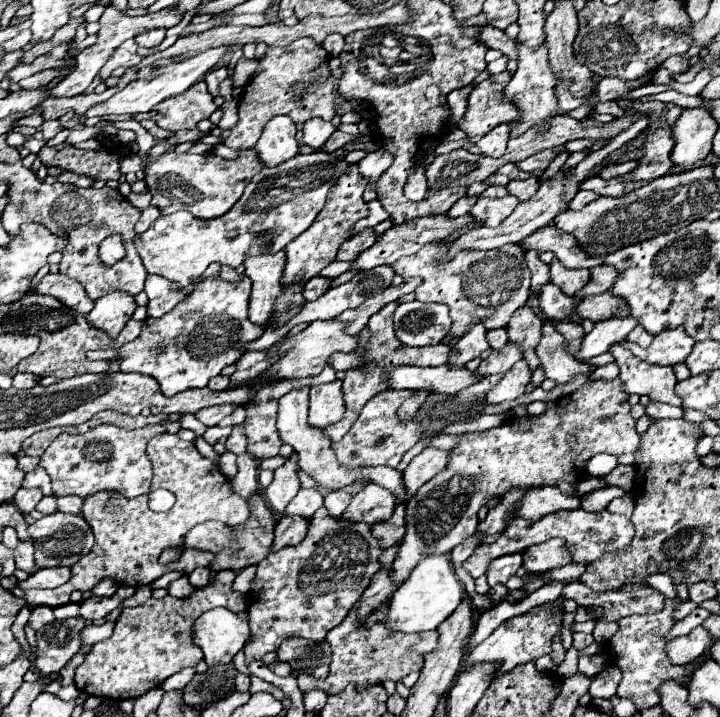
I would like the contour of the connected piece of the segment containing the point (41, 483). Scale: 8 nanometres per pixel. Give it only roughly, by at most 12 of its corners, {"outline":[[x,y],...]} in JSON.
{"outline":[[43,468],[25,474],[25,488],[41,488],[45,496],[51,492],[49,474]]}

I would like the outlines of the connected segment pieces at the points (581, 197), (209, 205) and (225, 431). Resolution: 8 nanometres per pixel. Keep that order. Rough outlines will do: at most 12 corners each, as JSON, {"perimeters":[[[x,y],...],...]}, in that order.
{"perimeters":[[[577,192],[569,202],[571,210],[581,210],[589,202],[597,200],[595,192]],[[167,152],[145,182],[161,214],[227,214],[265,164]],[[207,428],[205,442],[215,444],[221,436],[229,438],[231,428]]]}

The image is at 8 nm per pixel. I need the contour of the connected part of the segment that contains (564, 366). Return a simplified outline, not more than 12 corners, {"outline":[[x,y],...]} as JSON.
{"outline":[[551,322],[543,324],[537,356],[557,384],[587,372],[563,348]]}

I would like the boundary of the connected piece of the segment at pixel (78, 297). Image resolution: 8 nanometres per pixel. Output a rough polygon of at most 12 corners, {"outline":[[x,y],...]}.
{"outline":[[47,274],[33,294],[53,296],[63,306],[89,314],[93,300],[63,274]]}

